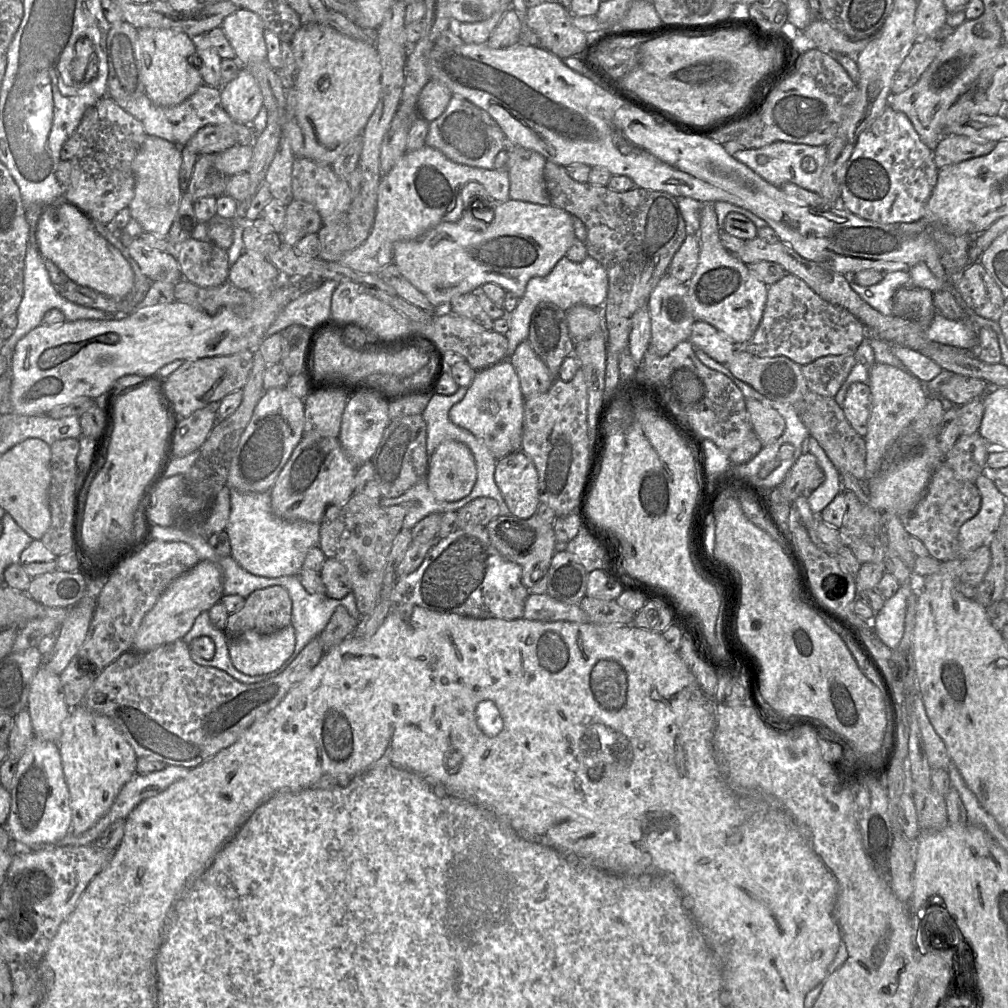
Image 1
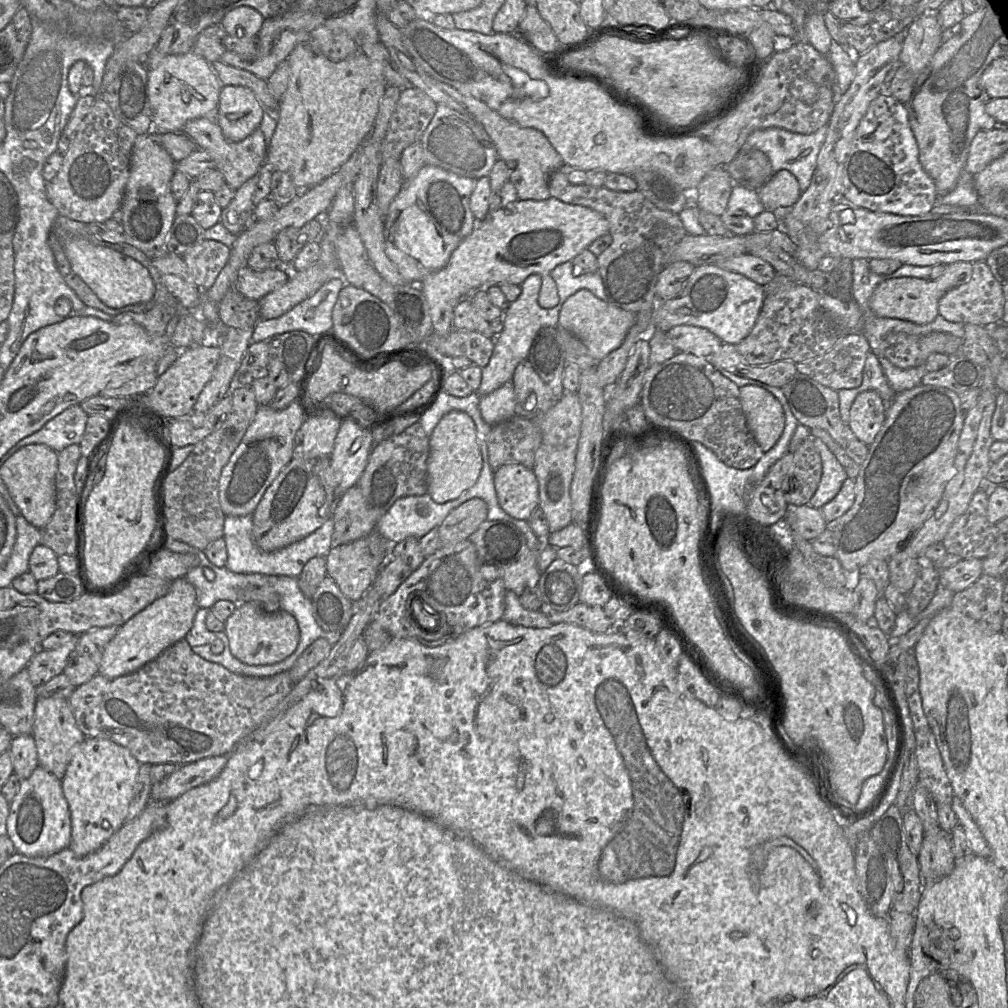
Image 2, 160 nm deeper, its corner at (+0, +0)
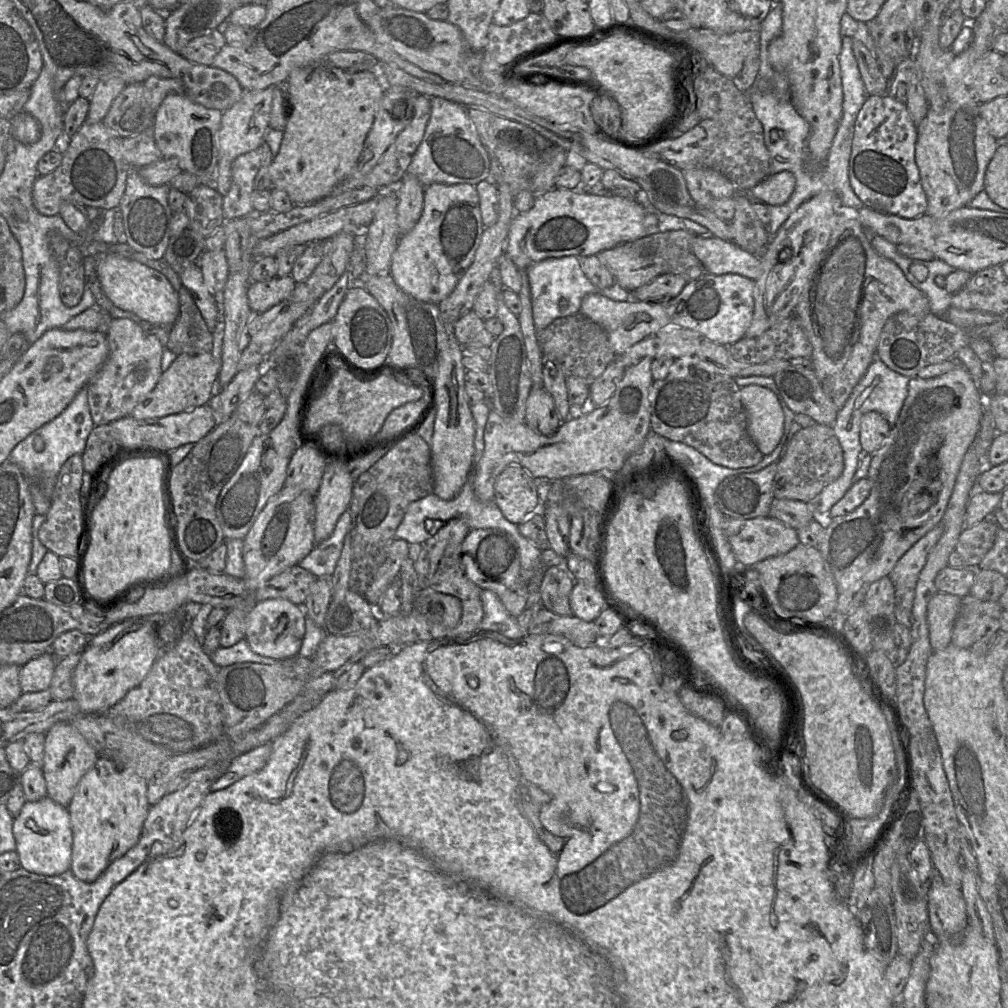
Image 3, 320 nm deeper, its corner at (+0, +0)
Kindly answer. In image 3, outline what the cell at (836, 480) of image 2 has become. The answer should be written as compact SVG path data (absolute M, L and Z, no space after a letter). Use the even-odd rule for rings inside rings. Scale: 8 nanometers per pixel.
M877 357L868 366L866 372L853 388L843 407L839 409L832 425L843 451L844 467L841 475L836 480L827 485L818 495L808 502L813 512L813 518L820 516L821 513L829 512L831 507L844 496L853 484L852 479L858 466L859 454L862 451L859 440L859 428L862 415L866 412L876 411L887 420L890 426L894 425L907 396L909 380L909 377L888 368Z

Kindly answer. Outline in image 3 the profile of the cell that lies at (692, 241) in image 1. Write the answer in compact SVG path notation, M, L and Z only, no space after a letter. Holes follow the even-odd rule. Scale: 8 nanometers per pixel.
M664 273L633 291L637 301L659 302L676 297L688 281L679 274Z

